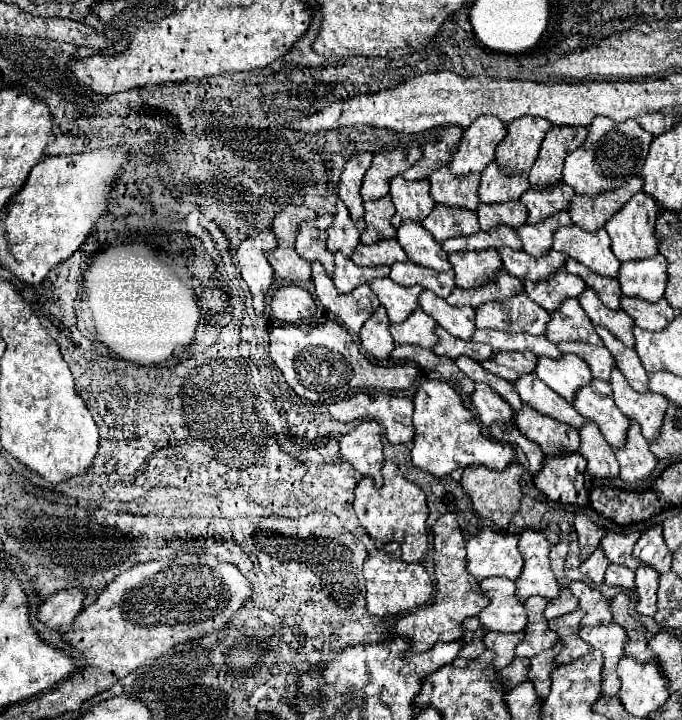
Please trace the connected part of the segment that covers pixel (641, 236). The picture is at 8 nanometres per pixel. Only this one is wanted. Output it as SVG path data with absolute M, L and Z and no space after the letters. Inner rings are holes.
M639 192L605 224L617 260L641 260L657 254L653 236L657 210L655 200L645 192Z

